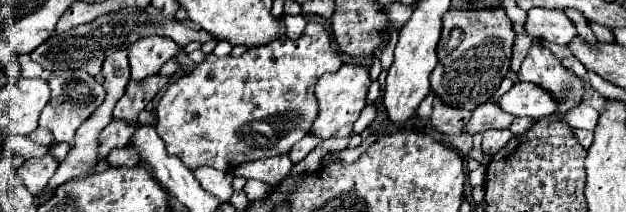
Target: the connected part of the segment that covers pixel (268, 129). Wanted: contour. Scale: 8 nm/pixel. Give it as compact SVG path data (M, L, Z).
M308 20L300 38L274 40L272 44L250 48L242 56L216 56L208 54L204 62L196 64L192 72L178 78L162 94L156 116L156 132L166 142L168 154L178 156L190 170L198 166L212 166L216 170L232 170L244 162L288 154L290 148L310 134L310 128L318 116L318 104L314 86L326 72L338 72L342 66L340 56L332 50L330 32L316 22Z

